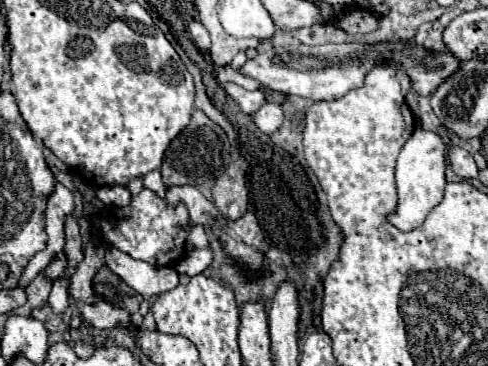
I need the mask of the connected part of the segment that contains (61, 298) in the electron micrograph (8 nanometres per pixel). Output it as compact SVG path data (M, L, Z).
M67 267L65 269L65 277L57 279L53 283L53 289L51 289L51 295L49 295L49 307L55 311L55 313L65 313L67 307L69 307L69 297L67 297L67 283L73 275L73 267Z

